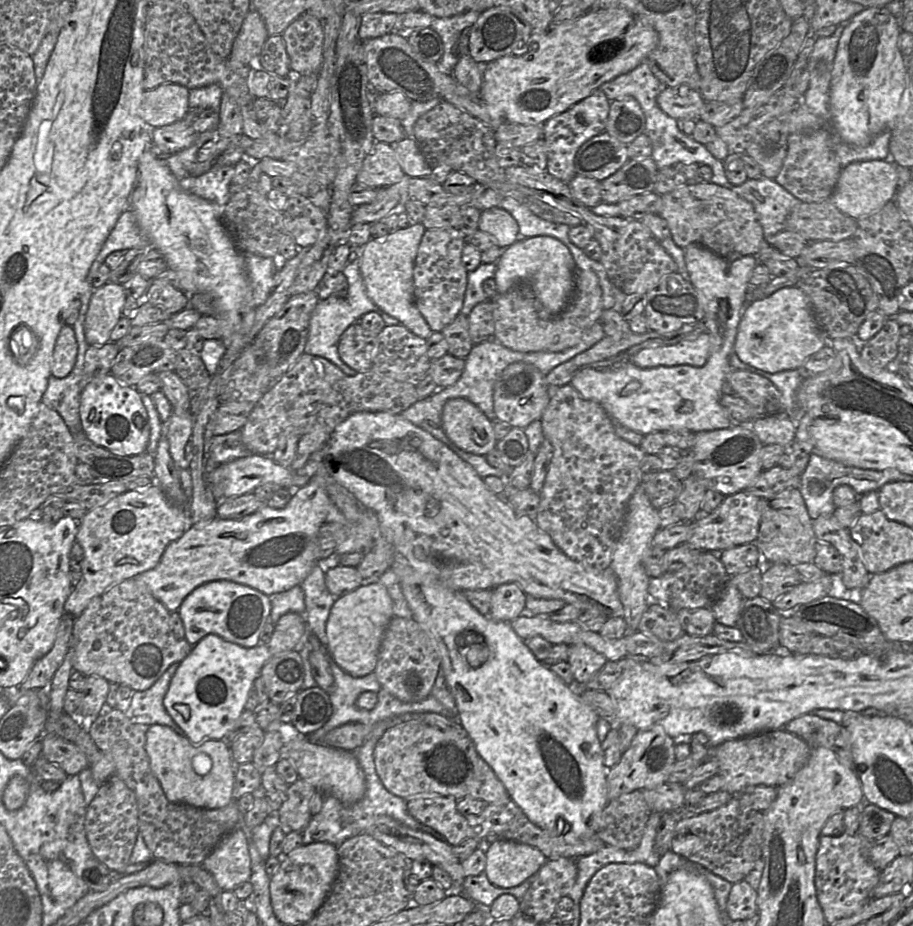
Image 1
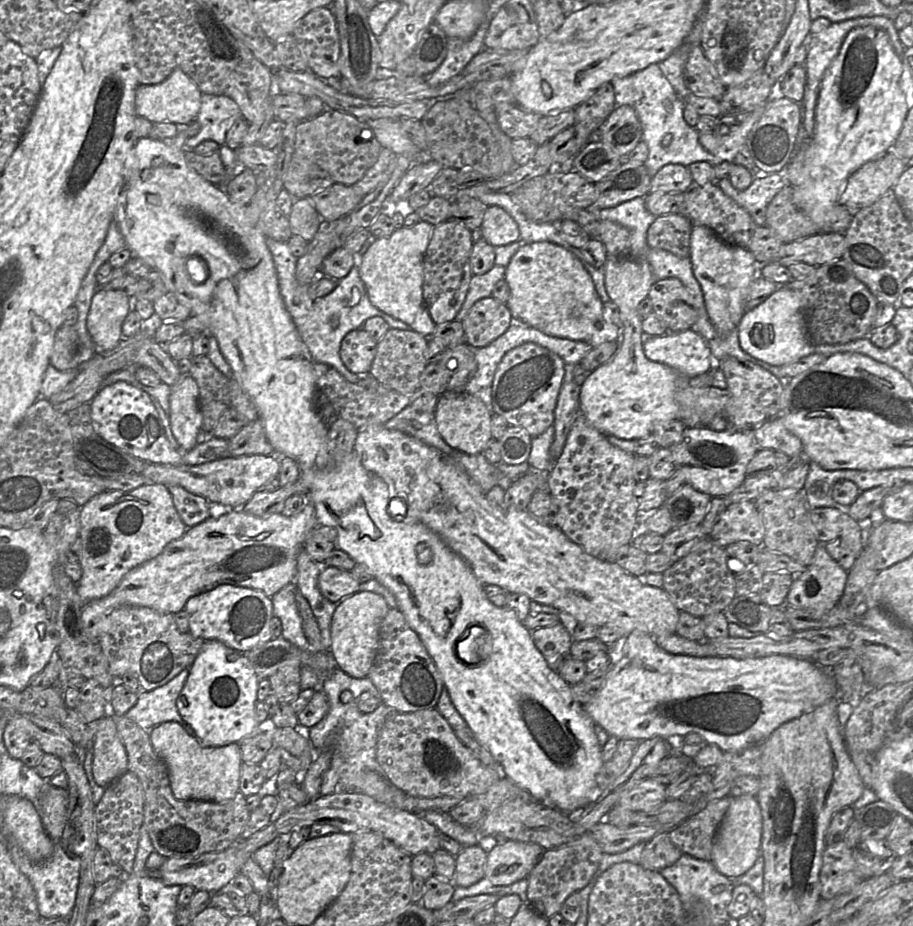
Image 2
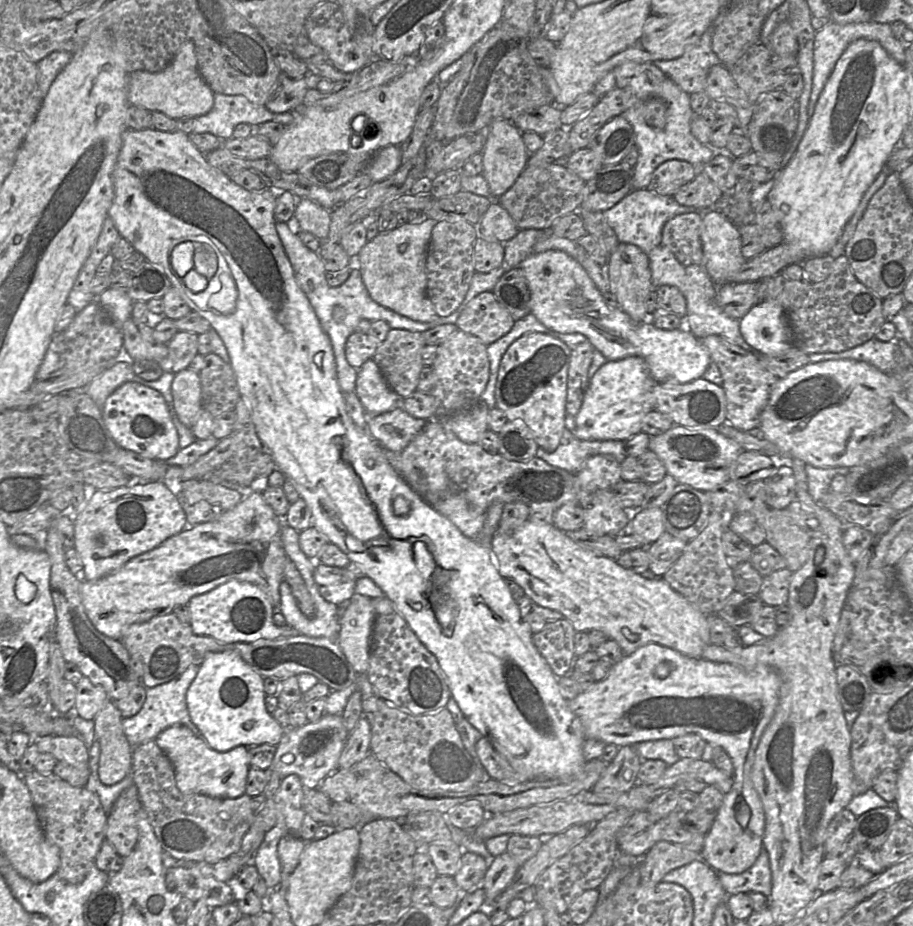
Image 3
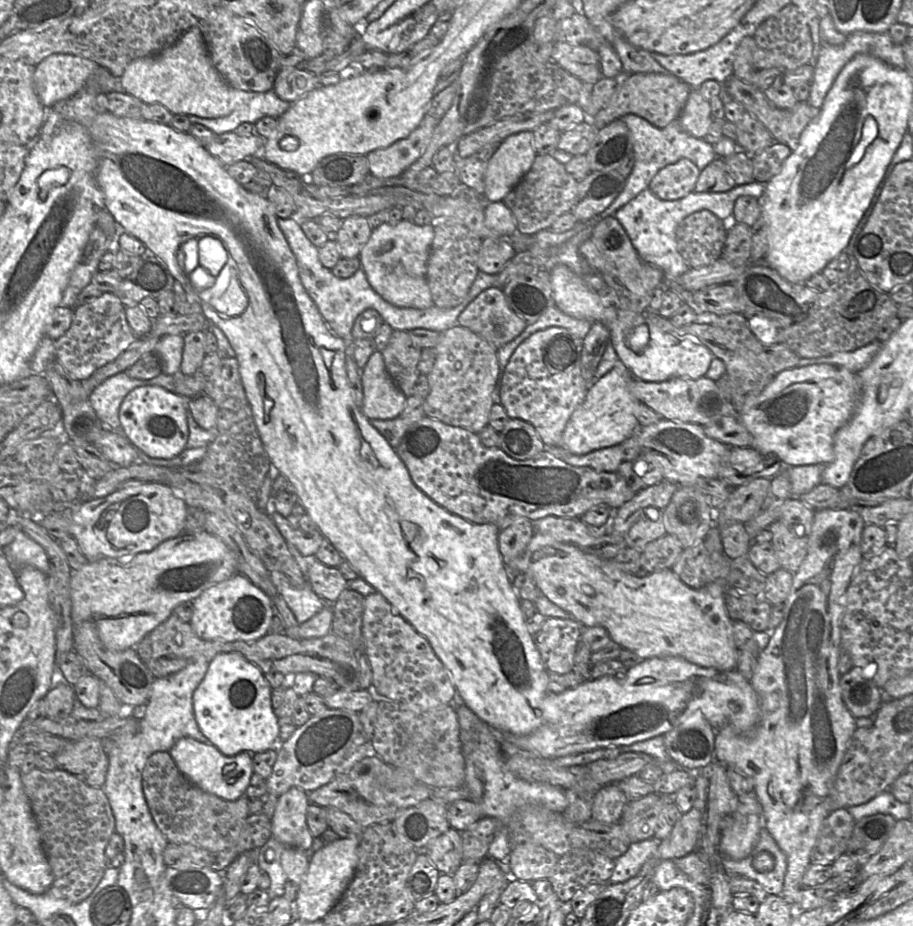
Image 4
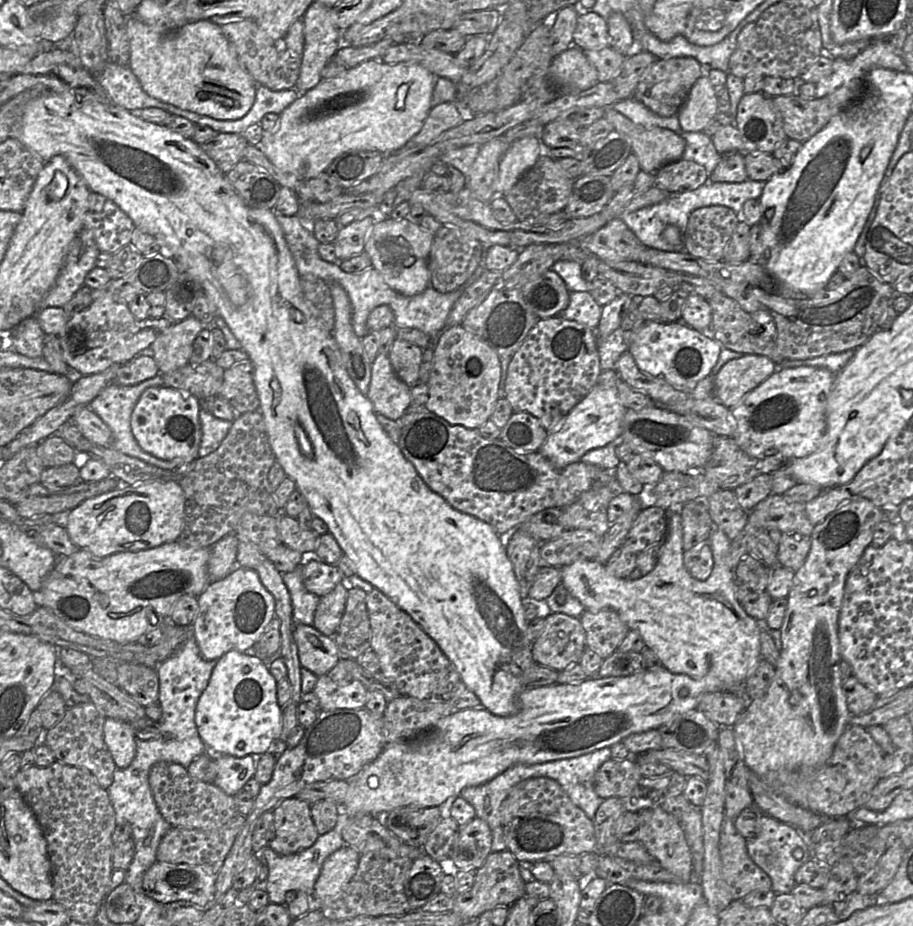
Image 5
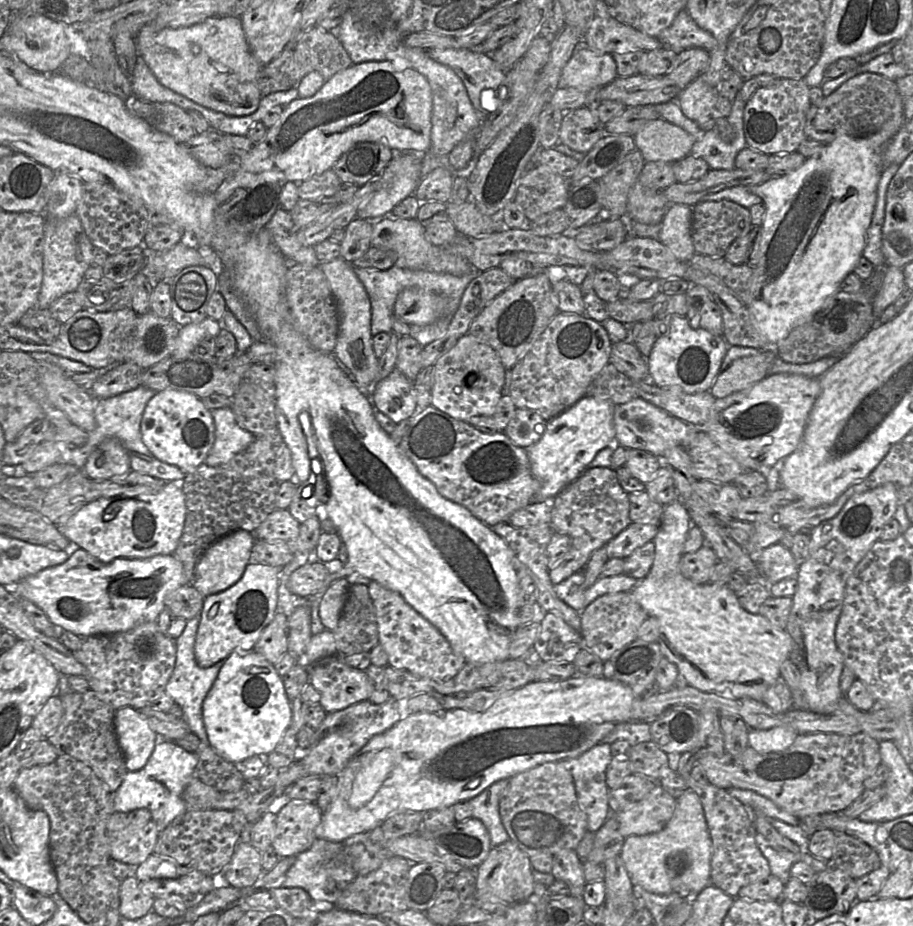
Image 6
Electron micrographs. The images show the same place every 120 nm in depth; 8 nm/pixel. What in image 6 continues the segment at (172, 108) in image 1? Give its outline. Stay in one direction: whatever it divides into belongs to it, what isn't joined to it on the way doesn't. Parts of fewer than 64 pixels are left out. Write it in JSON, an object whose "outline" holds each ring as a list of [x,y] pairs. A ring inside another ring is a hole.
{"outline":[[[209,17],[188,27],[158,32],[145,25],[135,43],[137,55],[164,87],[229,116],[248,116],[257,110],[262,97],[258,87],[261,64],[251,51],[239,17]]]}

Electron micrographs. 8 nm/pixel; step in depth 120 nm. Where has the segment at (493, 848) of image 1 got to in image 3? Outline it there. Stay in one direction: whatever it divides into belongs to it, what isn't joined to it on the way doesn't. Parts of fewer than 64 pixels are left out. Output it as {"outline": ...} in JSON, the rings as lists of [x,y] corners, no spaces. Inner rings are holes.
{"outline":[[[508,852],[494,857],[482,883],[486,893],[486,905],[497,900],[514,880],[520,867]]]}

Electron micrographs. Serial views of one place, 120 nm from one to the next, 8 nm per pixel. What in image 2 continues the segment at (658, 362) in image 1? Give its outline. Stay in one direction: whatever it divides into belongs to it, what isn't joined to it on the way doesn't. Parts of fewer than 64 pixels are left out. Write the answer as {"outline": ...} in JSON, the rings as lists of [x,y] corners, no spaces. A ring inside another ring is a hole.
{"outline":[[[691,328],[645,337],[643,350],[649,360],[663,363],[685,378],[704,375],[716,363],[705,339]]]}

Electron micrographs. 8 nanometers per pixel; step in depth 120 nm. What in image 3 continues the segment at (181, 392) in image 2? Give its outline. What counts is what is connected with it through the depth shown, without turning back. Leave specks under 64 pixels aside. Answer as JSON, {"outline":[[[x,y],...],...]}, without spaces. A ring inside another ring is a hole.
{"outline":[[[190,369],[175,373],[171,391],[172,414],[175,413],[182,424],[192,428],[202,409],[199,374]]]}

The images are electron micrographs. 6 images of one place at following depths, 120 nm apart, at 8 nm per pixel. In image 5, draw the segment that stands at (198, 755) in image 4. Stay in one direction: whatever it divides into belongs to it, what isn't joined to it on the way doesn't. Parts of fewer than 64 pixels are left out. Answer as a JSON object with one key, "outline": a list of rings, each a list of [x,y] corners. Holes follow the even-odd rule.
{"outline":[[[209,748],[205,754],[216,760],[218,770],[213,784],[230,796],[235,796],[242,790],[244,784],[254,777],[256,763],[248,755],[236,758],[213,753]]]}

